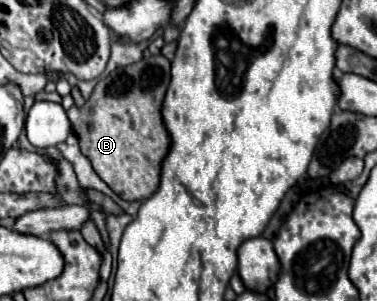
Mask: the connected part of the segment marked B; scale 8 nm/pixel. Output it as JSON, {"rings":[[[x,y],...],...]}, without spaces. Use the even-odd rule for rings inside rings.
{"rings":[[[163,54],[115,70],[99,80],[91,98],[81,106],[81,122],[75,126],[81,152],[123,200],[145,200],[159,188],[161,162],[171,146],[161,116],[169,70],[171,62]]]}

